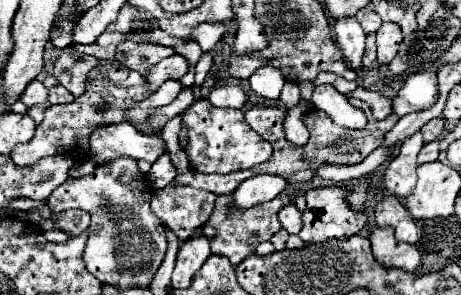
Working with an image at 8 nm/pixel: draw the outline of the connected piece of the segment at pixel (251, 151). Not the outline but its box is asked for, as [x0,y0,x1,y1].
[181,99,271,175]

